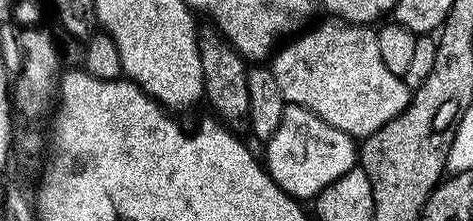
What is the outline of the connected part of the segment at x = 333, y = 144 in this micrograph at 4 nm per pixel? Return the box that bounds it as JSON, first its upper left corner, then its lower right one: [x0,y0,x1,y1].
[265,104,356,200]

